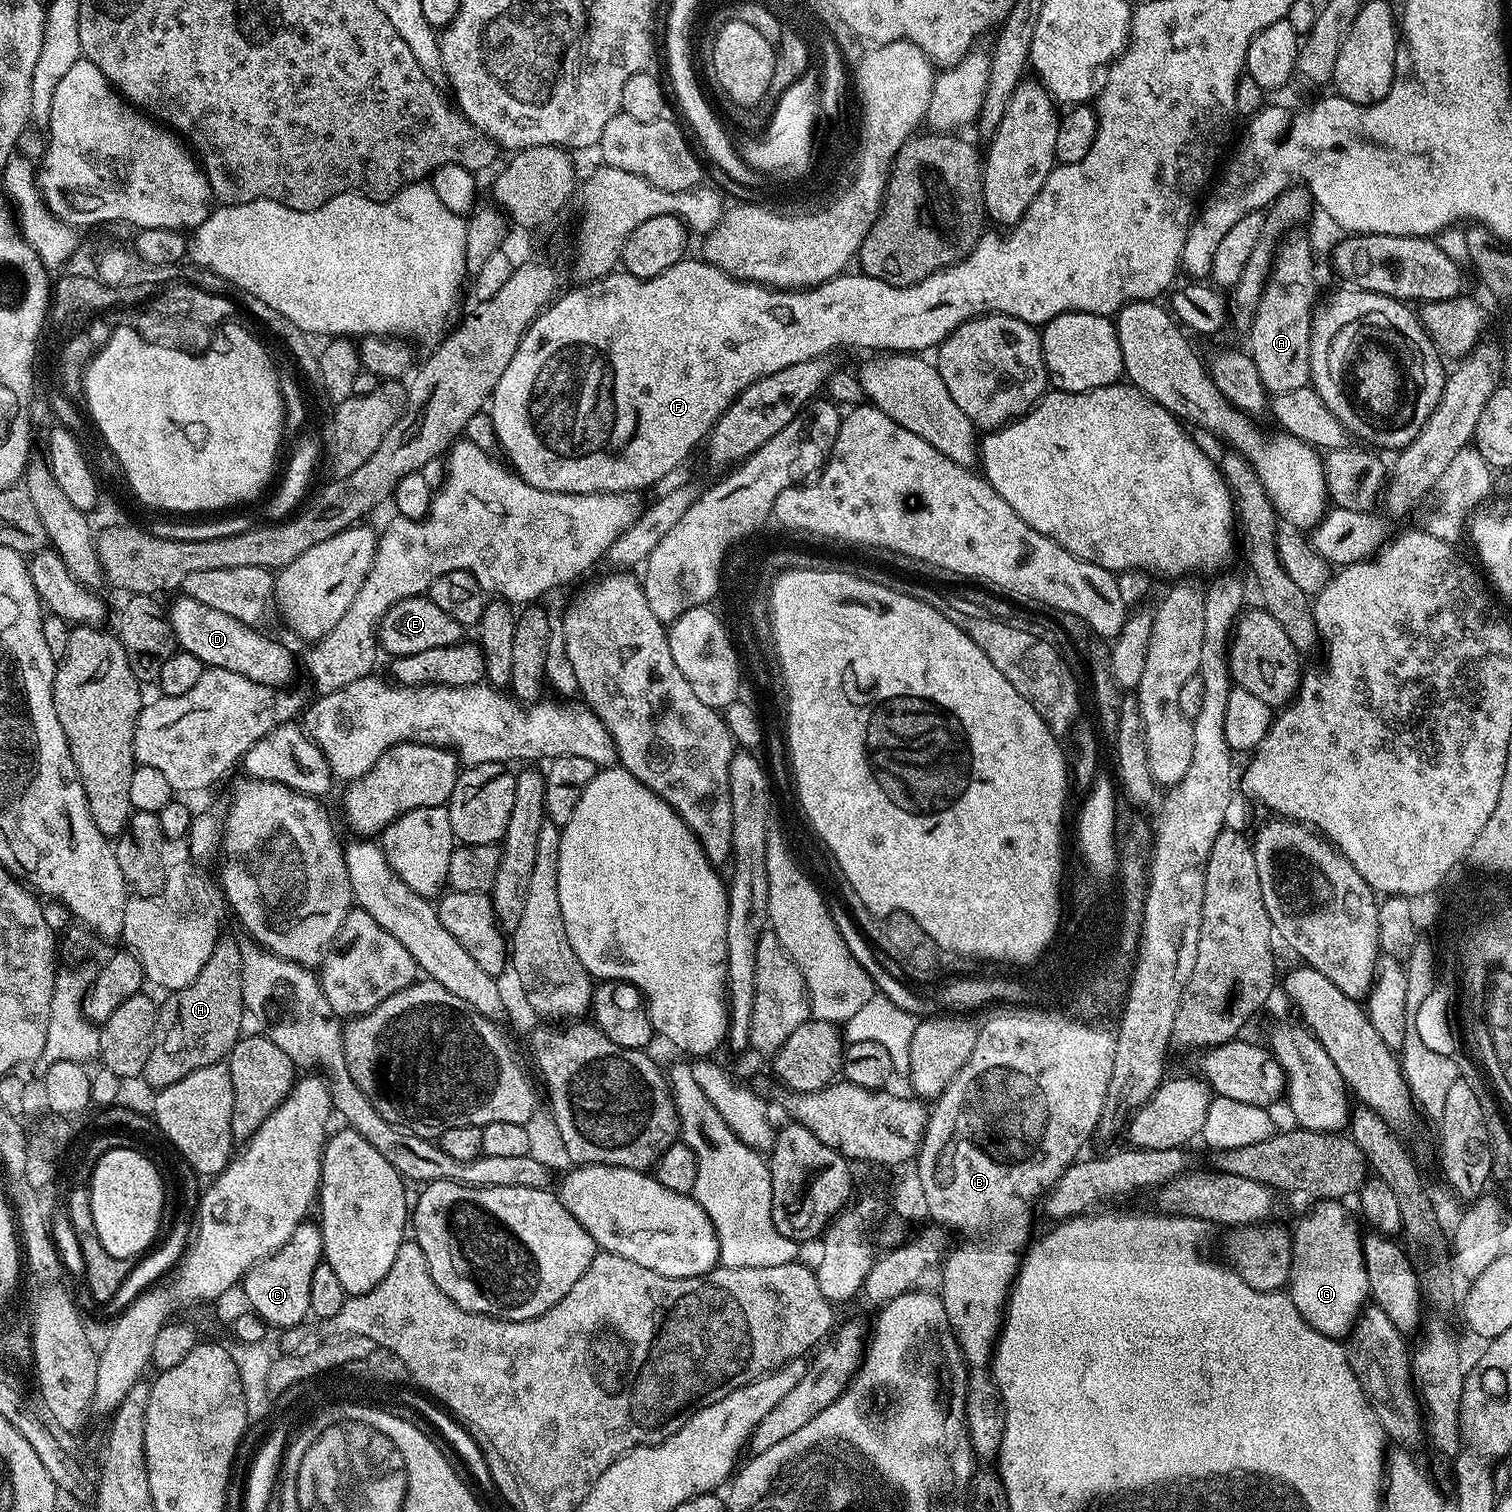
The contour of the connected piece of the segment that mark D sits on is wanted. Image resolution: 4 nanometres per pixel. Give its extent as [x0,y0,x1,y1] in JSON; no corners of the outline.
[167,594,298,688]

